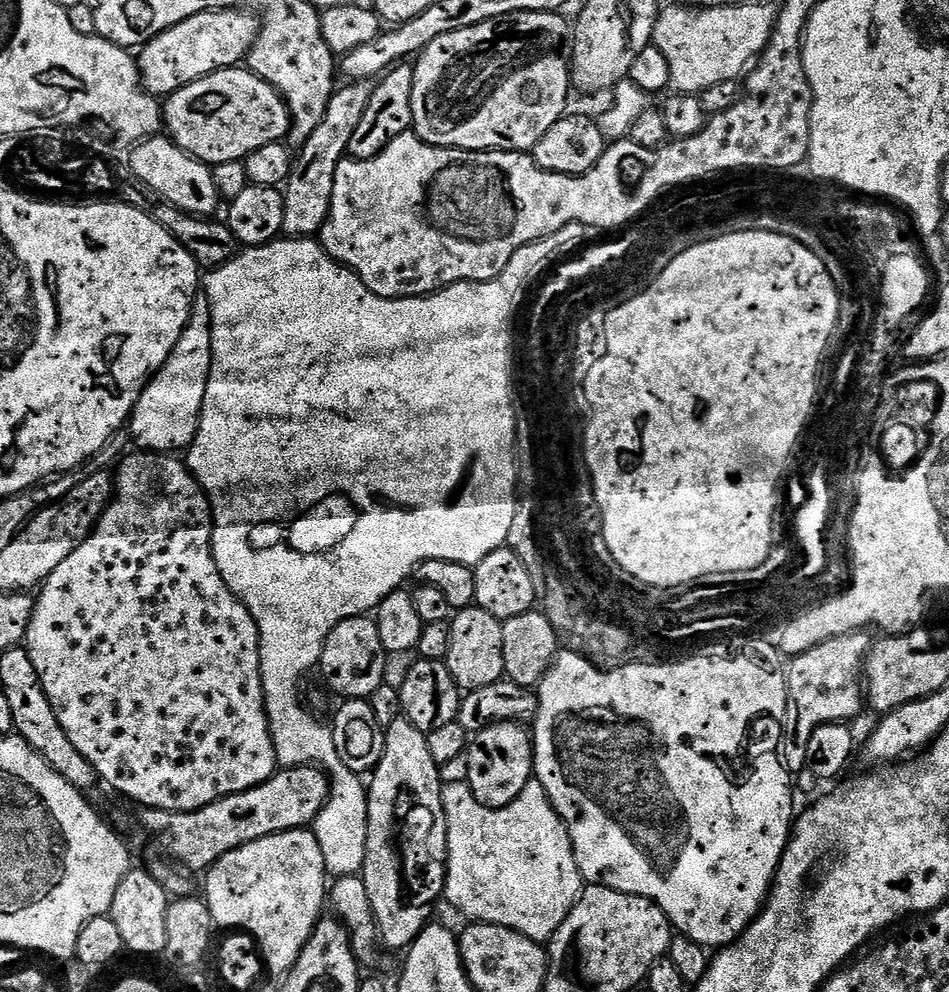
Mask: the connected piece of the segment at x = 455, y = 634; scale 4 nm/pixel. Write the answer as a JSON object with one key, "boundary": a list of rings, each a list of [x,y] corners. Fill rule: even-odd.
{"boundary":[[[478,607],[461,608],[453,615],[448,624],[450,630],[450,650],[447,665],[456,685],[465,693],[477,692],[491,684],[505,679],[502,662],[503,623],[494,614]]]}

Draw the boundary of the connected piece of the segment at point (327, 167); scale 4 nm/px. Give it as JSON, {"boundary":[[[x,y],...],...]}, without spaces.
{"boundary":[[[366,80],[348,82],[337,87],[330,98],[330,106],[326,106],[326,114],[322,114],[322,122],[318,122],[318,130],[314,130],[314,134],[310,134],[304,147],[299,149],[292,171],[289,172],[282,188],[284,194],[282,226],[285,237],[312,238],[322,230],[330,214],[330,198],[334,194],[334,174],[341,160],[345,159],[350,146],[350,137],[354,135],[358,122],[362,122],[366,106],[370,106],[372,89],[373,85]]]}

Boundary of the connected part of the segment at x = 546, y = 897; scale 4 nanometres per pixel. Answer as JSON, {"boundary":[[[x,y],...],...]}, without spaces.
{"boundary":[[[533,778],[514,802],[501,808],[488,808],[478,803],[467,783],[446,784],[442,791],[448,823],[448,877],[444,879],[446,900],[462,915],[469,916],[469,921],[506,926],[537,942],[551,940],[584,891],[586,882],[580,877],[564,819],[554,810],[540,781]]]}

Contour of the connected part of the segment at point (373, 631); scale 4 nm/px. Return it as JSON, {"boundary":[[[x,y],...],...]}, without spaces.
{"boundary":[[[368,614],[351,616],[342,622],[338,622],[338,626],[334,626],[334,630],[330,630],[330,638],[326,638],[326,646],[322,650],[318,672],[324,675],[329,690],[337,692],[340,698],[368,700],[374,694],[374,690],[378,690],[378,686],[385,683],[384,671],[388,668],[388,660],[390,660],[390,656],[382,646],[382,638],[378,635],[378,626],[375,619]]]}

